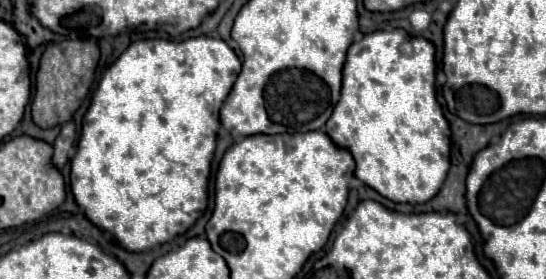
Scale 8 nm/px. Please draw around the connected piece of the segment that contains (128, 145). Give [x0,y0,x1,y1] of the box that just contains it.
[70,35,240,251]

